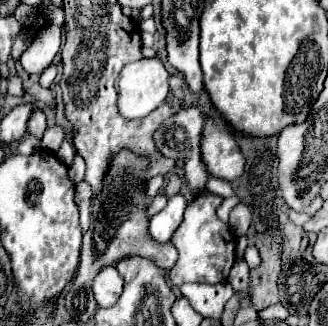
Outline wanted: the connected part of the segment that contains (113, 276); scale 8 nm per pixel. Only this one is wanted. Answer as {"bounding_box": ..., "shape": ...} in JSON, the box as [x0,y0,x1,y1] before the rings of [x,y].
{"bounding_box":[92,265,124,307],"shape":[[[112,265],[104,267],[96,275],[92,285],[98,307],[112,307],[120,299],[122,289],[124,289],[124,277]]]}

